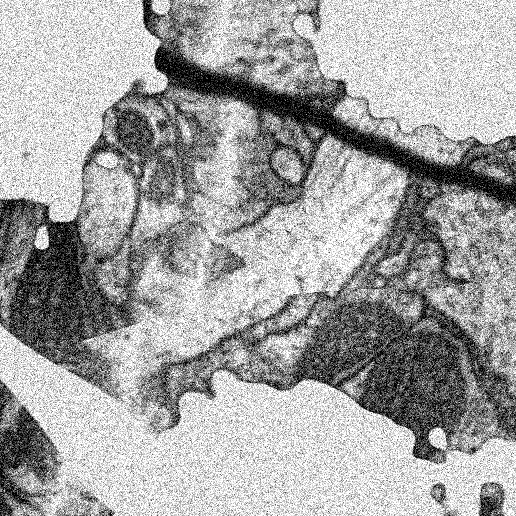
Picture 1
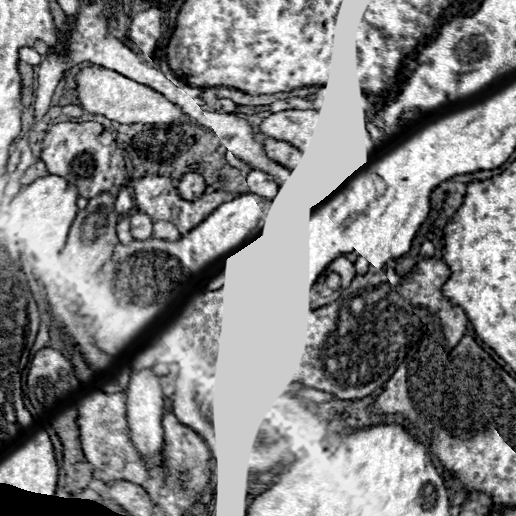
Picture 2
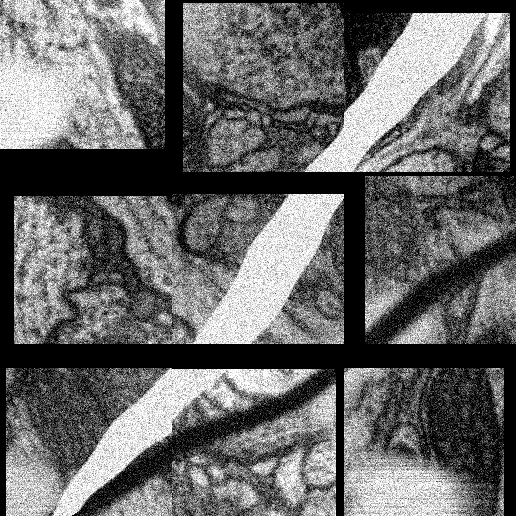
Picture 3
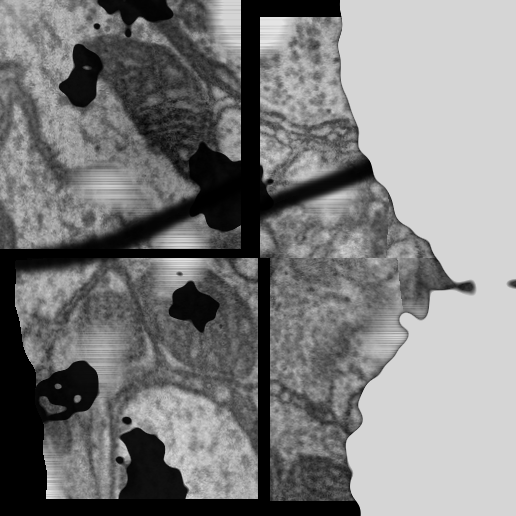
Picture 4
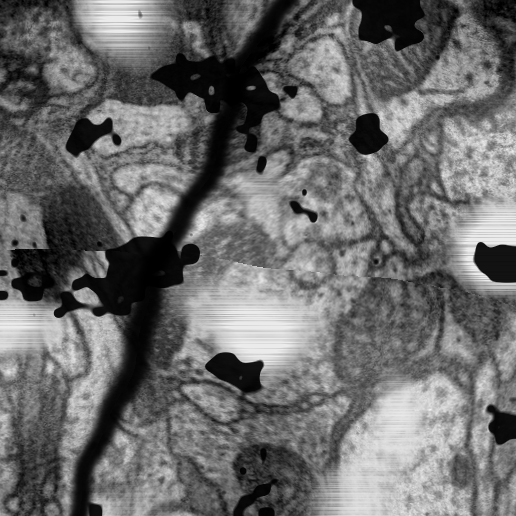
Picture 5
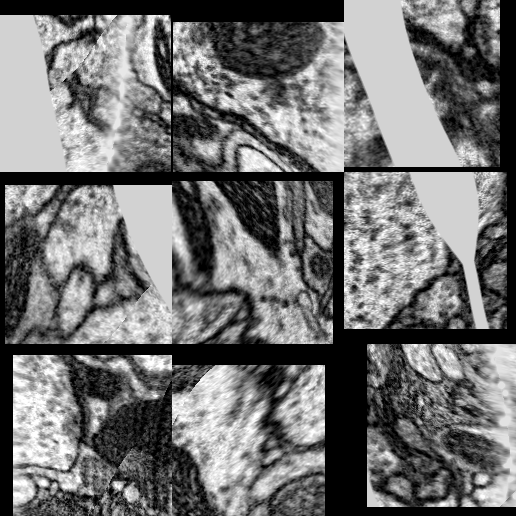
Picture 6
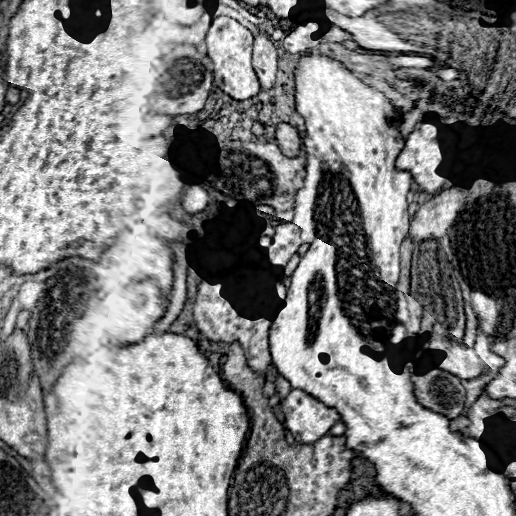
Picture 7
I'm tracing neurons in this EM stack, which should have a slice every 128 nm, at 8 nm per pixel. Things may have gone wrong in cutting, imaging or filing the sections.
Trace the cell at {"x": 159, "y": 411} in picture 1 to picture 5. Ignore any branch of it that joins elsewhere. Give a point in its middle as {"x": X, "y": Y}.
{"x": 216, "y": 402}

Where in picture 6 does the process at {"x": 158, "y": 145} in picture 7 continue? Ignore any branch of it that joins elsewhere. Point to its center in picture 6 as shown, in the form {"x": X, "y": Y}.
{"x": 437, "y": 305}

